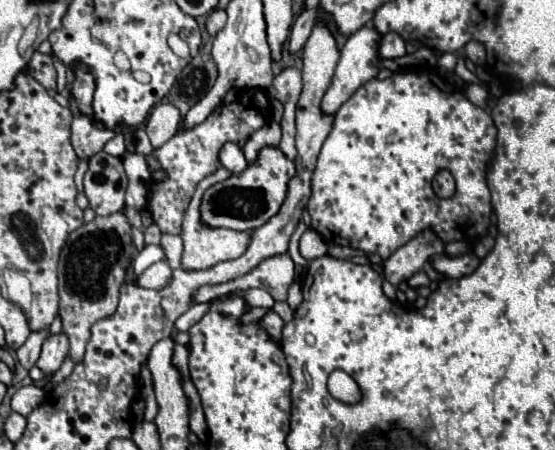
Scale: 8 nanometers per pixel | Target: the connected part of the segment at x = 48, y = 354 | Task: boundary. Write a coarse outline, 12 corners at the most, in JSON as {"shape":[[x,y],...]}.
{"shape":[[54,334],[42,344],[36,366],[54,374],[68,354],[68,336]]}

